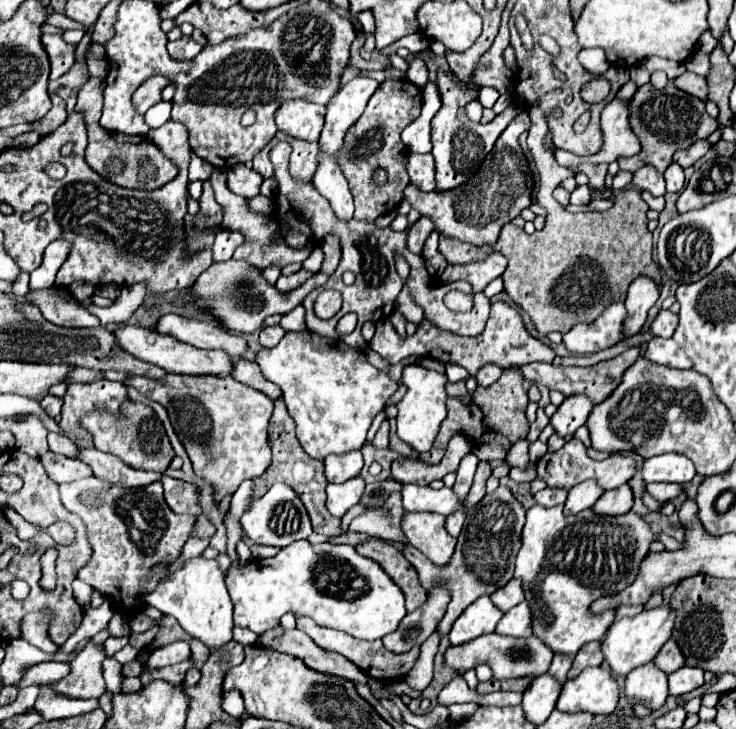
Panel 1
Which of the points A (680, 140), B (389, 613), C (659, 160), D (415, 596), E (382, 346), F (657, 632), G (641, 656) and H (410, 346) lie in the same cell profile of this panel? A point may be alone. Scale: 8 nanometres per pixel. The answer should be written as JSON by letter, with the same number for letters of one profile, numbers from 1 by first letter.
{"A":1,"B":2,"C":1,"D":3,"E":4,"F":5,"G":5,"H":4}

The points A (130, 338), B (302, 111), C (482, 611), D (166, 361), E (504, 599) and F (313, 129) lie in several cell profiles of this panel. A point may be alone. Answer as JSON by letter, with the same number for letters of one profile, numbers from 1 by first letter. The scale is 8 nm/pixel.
{"A":1,"B":2,"C":3,"D":1,"E":4,"F":2}

